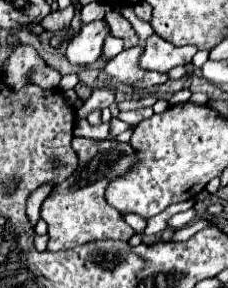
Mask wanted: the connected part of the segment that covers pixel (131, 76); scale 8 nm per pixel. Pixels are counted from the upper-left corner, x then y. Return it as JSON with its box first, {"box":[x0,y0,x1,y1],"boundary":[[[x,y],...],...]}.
{"box":[104,46,170,88],"boundary":[[[142,46],[126,48],[118,56],[114,56],[104,70],[106,70],[106,74],[110,74],[126,84],[138,86],[138,88],[150,88],[150,86],[158,86],[158,84],[164,84],[170,80],[166,74],[140,68],[140,64],[138,64],[140,56],[142,56]]]}

